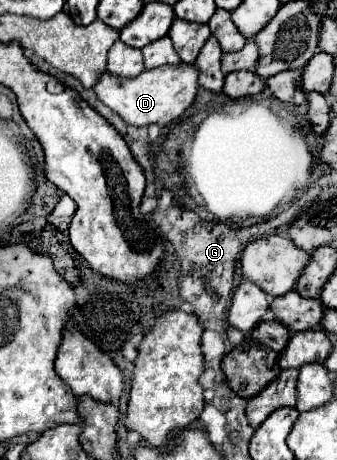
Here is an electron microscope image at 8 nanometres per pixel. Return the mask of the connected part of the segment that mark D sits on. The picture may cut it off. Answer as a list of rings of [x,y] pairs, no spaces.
[[[181,64],[181,66],[161,66],[153,70],[143,70],[143,74],[135,78],[121,78],[121,76],[111,76],[111,72],[103,72],[95,82],[93,92],[105,106],[117,112],[131,126],[149,126],[149,124],[165,126],[191,106],[197,88],[199,82],[195,66]]]

